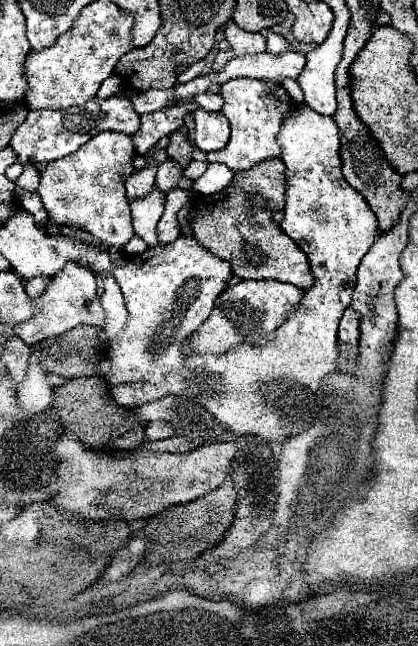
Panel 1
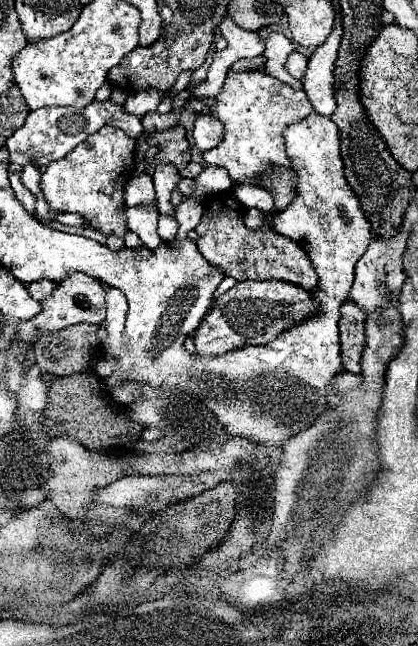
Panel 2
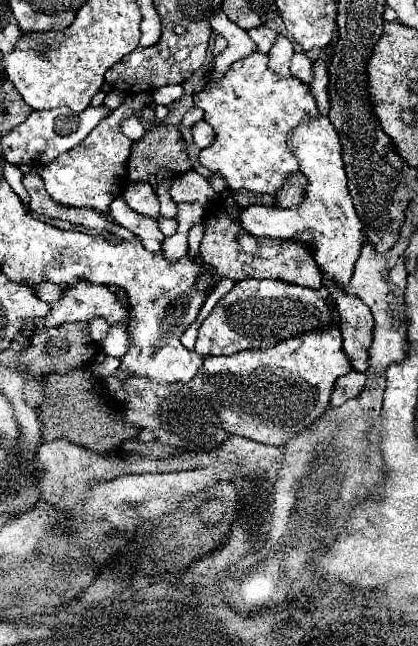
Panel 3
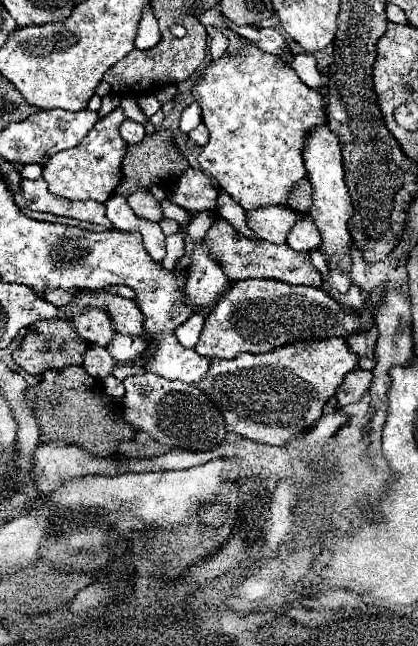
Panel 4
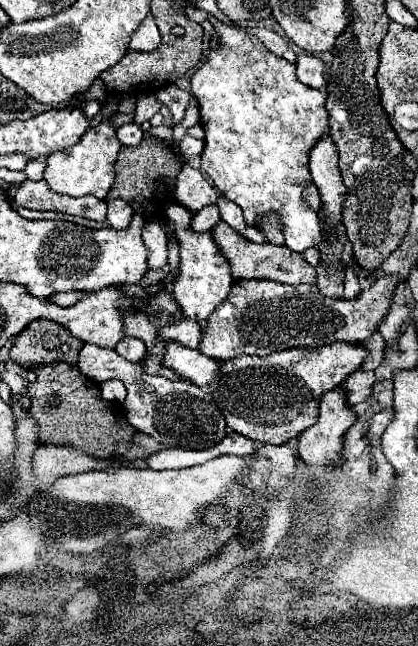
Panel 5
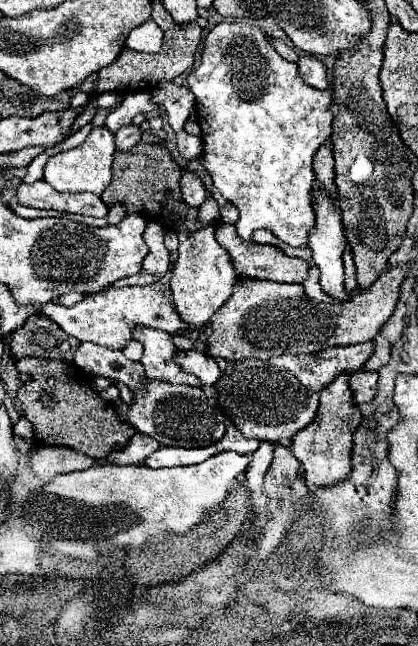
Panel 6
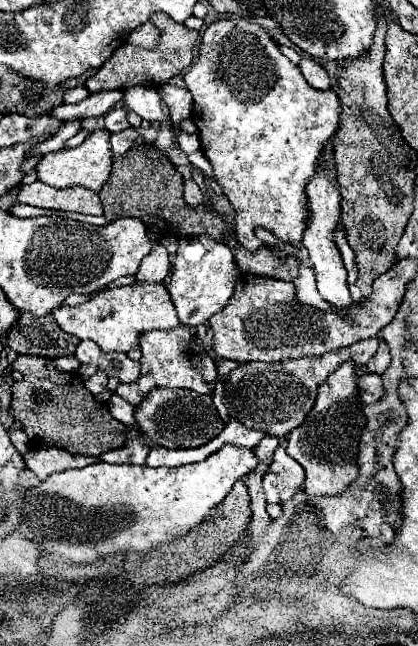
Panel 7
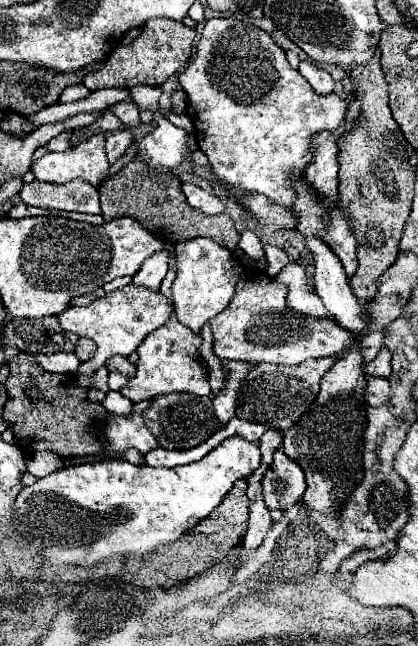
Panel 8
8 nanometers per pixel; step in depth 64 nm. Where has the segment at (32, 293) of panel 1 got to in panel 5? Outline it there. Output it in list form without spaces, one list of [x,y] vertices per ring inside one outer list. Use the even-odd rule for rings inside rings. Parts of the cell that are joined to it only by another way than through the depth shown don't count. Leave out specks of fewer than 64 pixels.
[[[62,292],[62,294],[56,294],[54,298],[50,298],[50,302],[60,304],[60,306],[72,306],[78,300],[82,300],[82,296],[86,296],[86,294],[84,292]]]

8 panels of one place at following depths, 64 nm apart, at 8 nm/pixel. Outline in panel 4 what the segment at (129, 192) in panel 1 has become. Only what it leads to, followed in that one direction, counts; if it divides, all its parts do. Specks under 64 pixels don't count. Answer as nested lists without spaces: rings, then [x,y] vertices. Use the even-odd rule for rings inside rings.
[[[138,190],[134,192],[130,198],[128,198],[128,204],[130,208],[134,210],[136,216],[142,216],[146,220],[154,220],[154,222],[160,222],[164,216],[160,212],[160,204],[158,200],[150,194],[150,190]]]

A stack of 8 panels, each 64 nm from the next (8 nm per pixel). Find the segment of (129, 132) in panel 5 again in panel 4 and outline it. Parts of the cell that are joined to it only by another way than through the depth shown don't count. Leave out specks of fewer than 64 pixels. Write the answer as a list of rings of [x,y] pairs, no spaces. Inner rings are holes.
[[[124,120],[122,122],[122,138],[126,138],[128,144],[138,144],[144,138],[144,126],[134,122],[134,120]]]

